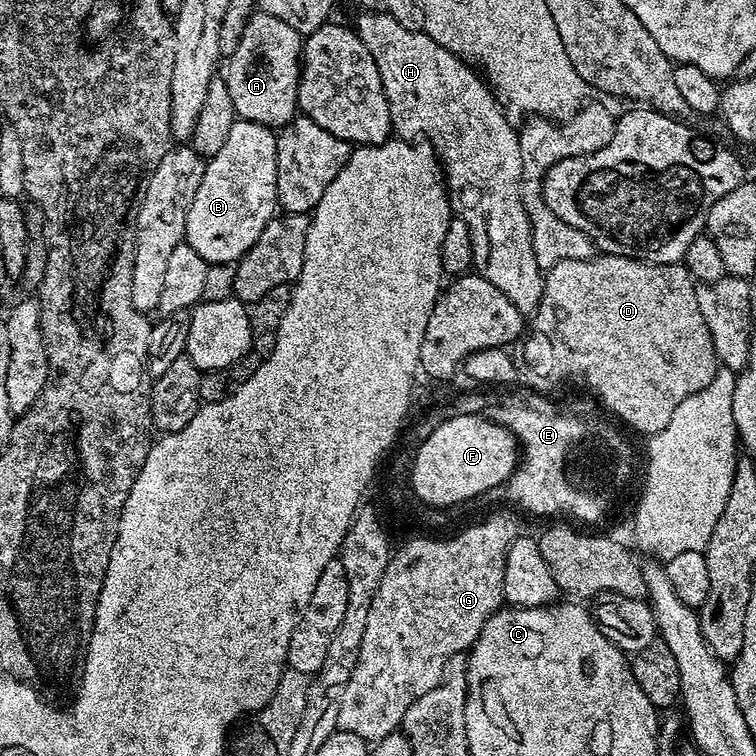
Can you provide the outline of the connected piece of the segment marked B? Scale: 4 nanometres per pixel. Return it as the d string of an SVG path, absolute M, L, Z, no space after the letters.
M238 118L226 134L222 150L205 163L198 194L194 194L190 214L186 214L184 238L209 265L235 265L277 215L276 137L268 125Z

